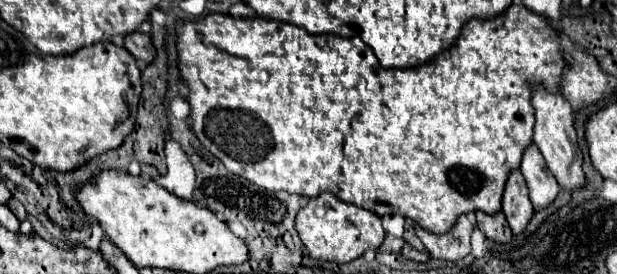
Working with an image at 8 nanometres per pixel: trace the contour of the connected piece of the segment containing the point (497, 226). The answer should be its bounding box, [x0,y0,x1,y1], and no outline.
[476,211,512,243]

